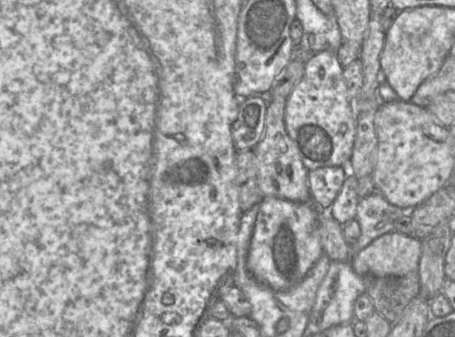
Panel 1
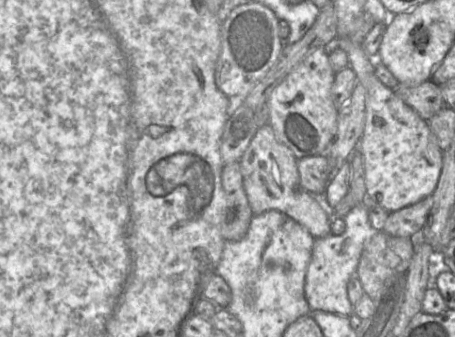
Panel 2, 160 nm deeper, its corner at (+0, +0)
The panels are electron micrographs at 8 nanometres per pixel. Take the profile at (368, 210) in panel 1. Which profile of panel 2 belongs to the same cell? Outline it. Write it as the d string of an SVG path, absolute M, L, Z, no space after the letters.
M362 203L352 208L343 220L346 229L341 235L329 234L315 238L304 291L311 310L322 310L349 318L353 312L353 305L349 301L347 292L349 279L356 274L365 244L379 231L370 224L368 209Z

